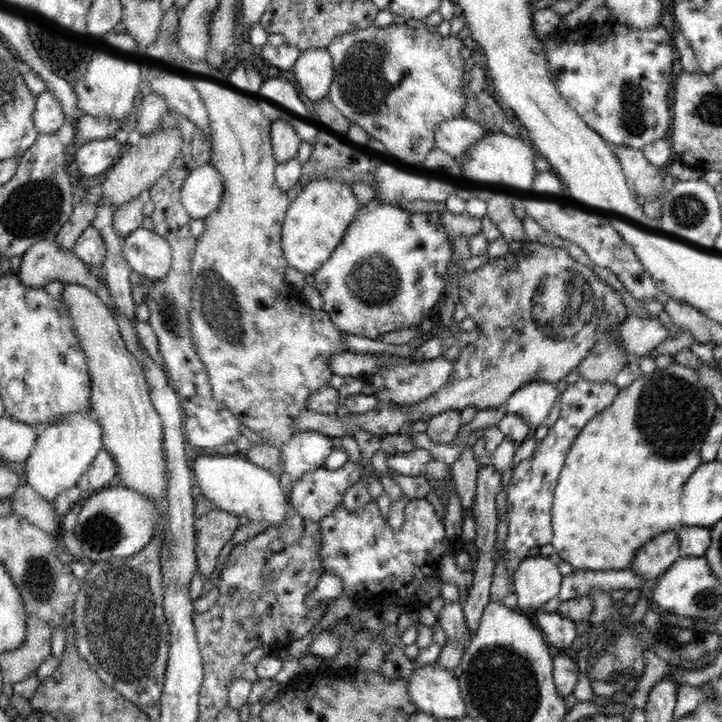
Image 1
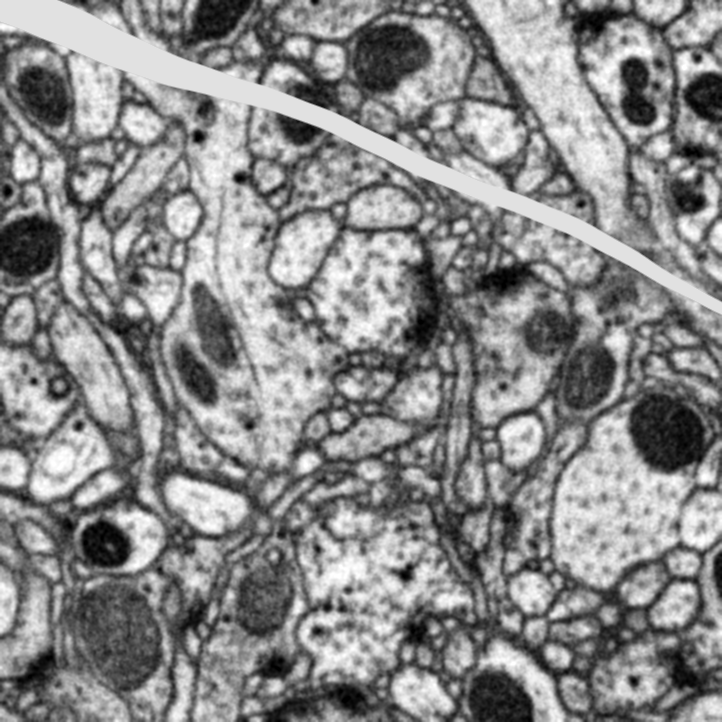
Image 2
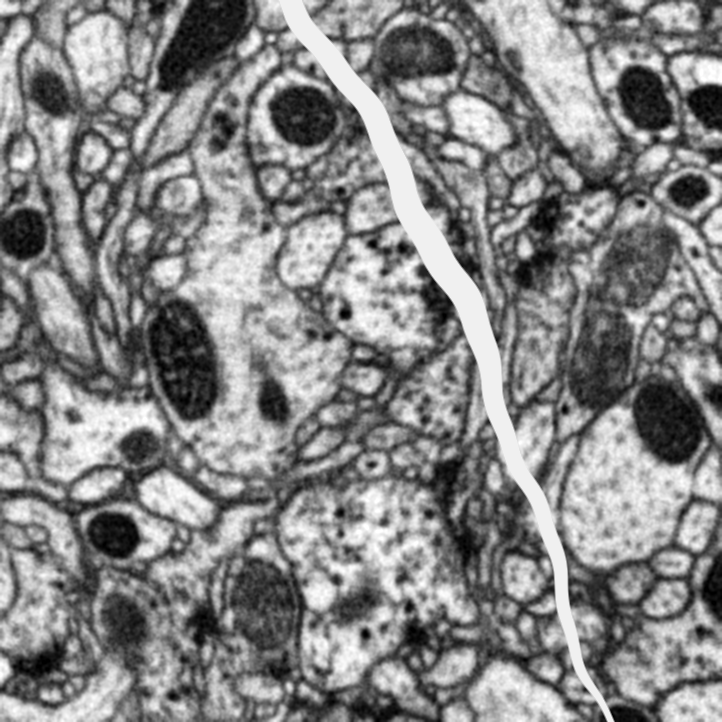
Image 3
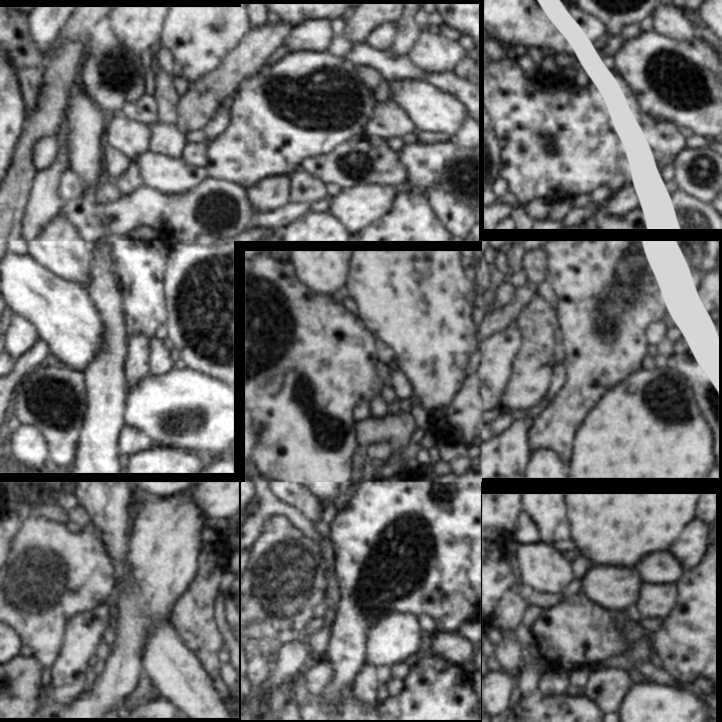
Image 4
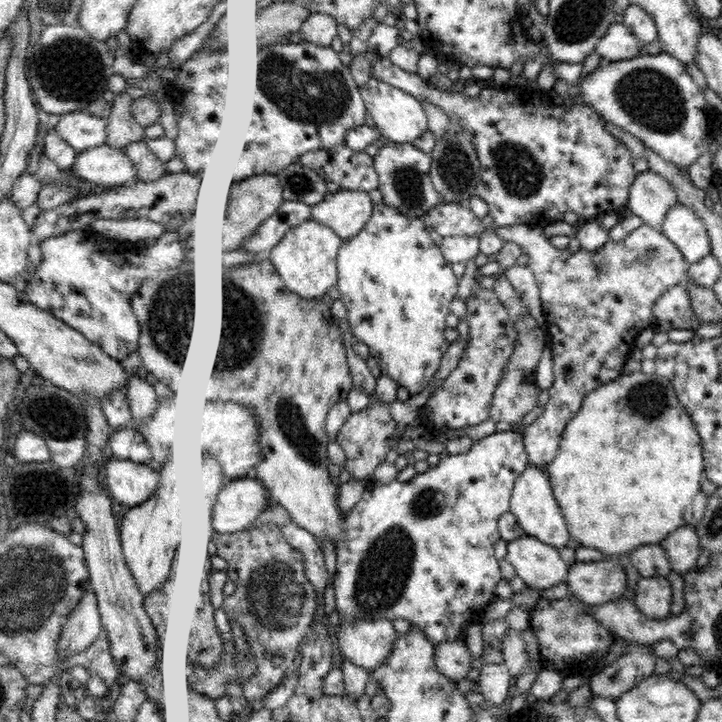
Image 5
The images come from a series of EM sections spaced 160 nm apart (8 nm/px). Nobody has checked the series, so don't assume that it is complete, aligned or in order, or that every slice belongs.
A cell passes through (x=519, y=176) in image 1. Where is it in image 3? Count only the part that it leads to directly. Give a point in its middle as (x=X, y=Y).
(x=472, y=119)

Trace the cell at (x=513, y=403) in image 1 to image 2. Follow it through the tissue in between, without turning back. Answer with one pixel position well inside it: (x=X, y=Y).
(x=520, y=438)

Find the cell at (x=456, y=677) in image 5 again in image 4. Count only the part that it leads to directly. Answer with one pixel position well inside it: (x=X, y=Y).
(x=450, y=647)

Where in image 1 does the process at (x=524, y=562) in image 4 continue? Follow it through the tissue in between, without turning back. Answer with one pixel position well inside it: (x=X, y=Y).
(x=536, y=581)

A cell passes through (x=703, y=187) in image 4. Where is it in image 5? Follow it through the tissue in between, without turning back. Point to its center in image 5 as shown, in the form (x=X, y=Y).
(x=649, y=198)

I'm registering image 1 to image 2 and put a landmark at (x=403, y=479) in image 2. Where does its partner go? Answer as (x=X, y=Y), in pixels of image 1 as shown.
(x=418, y=459)

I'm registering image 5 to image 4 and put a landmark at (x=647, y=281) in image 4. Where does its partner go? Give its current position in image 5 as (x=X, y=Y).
(x=642, y=290)

